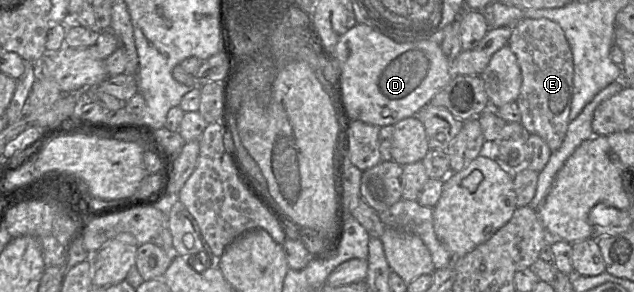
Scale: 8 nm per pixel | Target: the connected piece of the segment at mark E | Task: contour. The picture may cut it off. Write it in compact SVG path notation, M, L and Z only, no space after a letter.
M524 18L513 25L507 44L517 58L521 70L522 83L516 103L521 113L521 124L526 135L536 134L549 146L551 152L562 145L569 121L573 98L573 56L570 45L560 25L546 18Z

